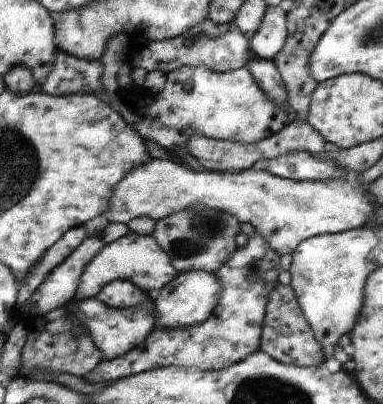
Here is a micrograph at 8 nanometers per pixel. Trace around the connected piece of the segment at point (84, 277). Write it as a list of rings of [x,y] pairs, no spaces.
[[[128,232],[116,241],[103,247],[81,272],[81,280],[74,300],[95,298],[105,285],[114,280],[128,280],[141,290],[155,295],[164,285],[173,281],[178,272],[172,267],[170,258],[161,249],[153,236],[141,236]]]

